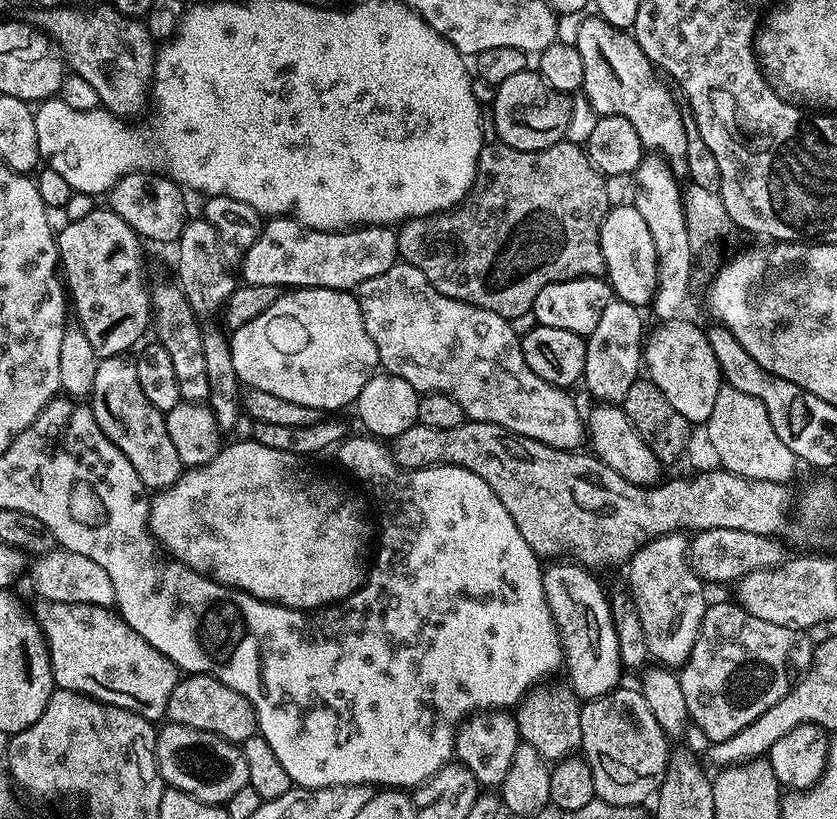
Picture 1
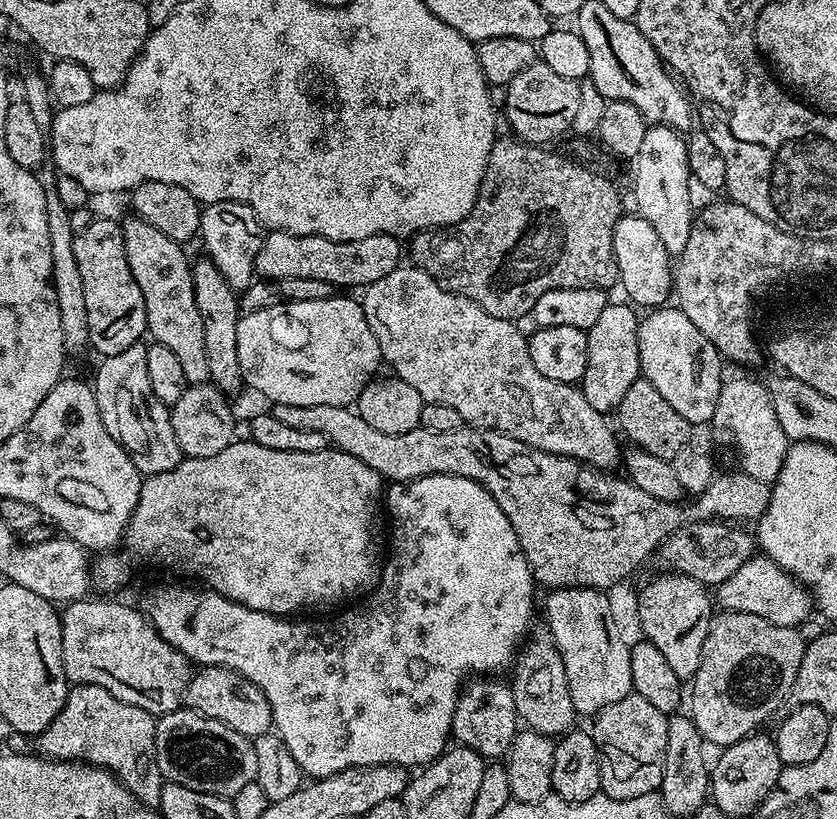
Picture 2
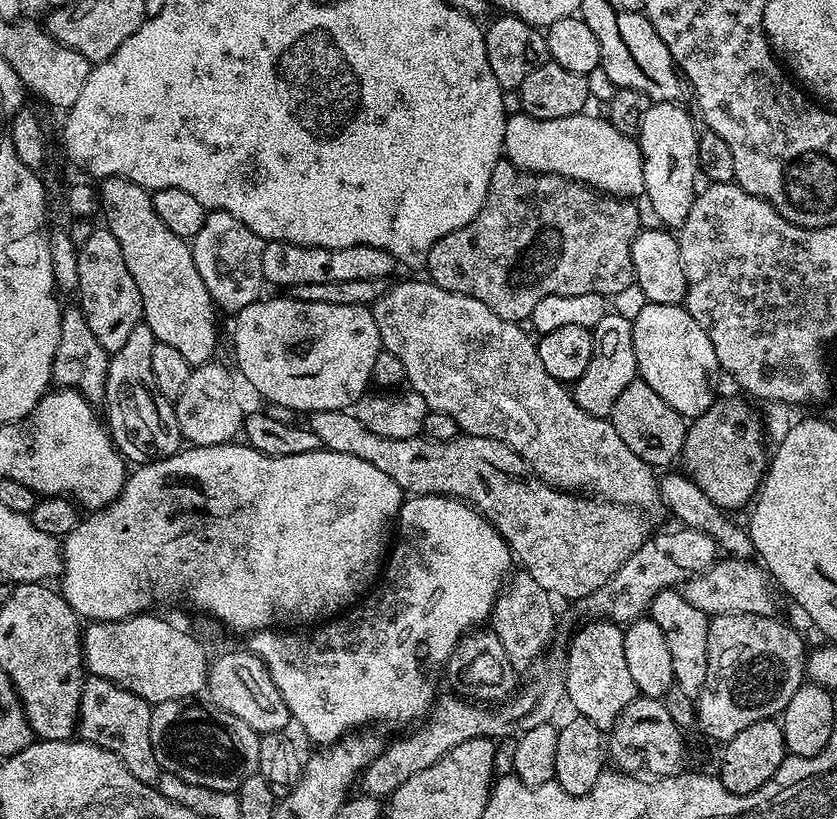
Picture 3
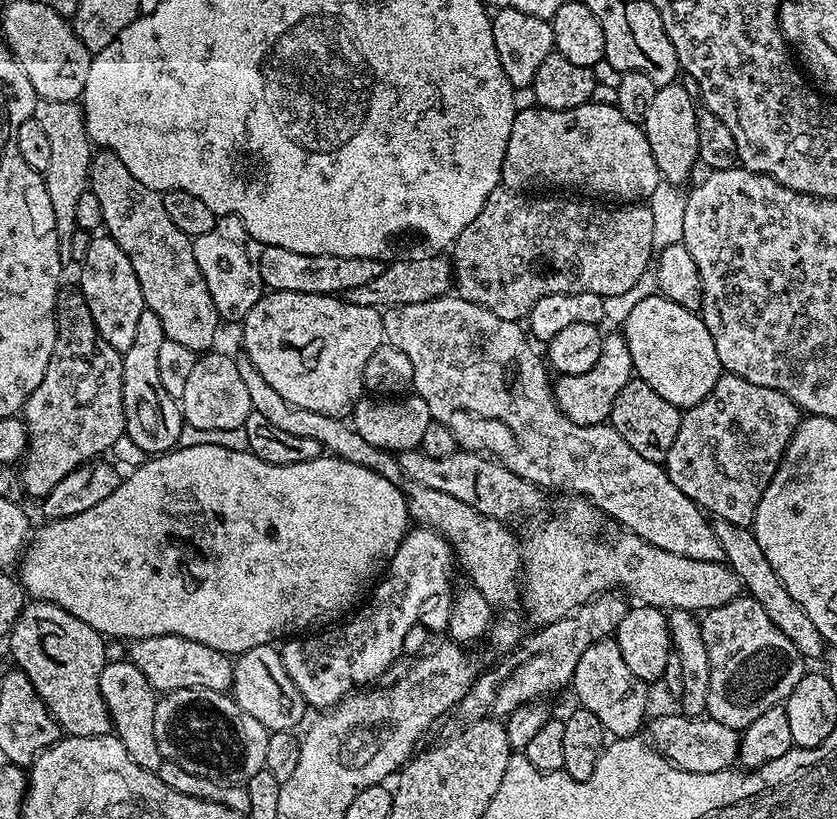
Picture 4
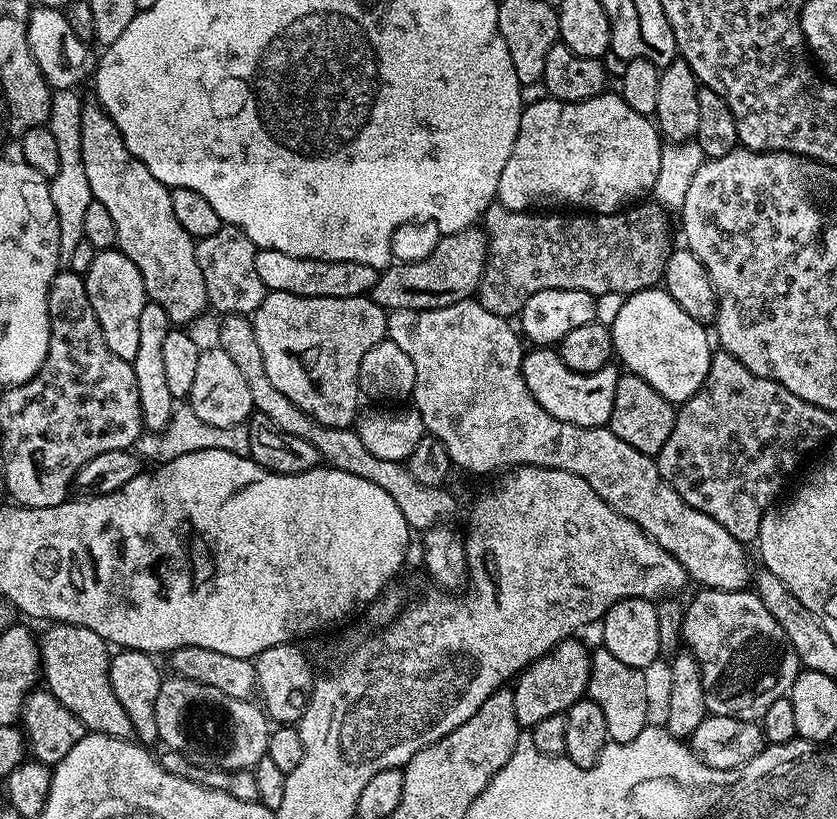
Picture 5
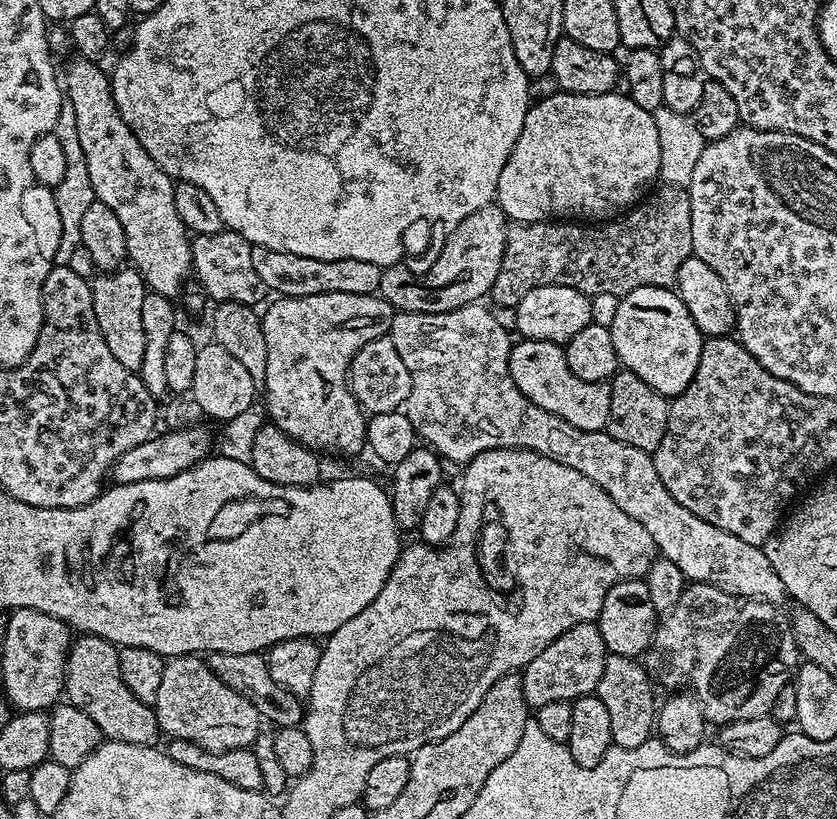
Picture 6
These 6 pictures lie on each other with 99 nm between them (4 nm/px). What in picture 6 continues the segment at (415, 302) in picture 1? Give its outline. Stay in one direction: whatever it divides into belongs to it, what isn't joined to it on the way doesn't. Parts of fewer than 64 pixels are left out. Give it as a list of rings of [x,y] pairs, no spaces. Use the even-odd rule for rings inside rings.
[[[477,302],[438,314],[396,312],[393,315],[390,335],[402,362],[406,362],[406,370],[410,370],[412,383],[402,410],[406,418],[410,418],[410,426],[414,426],[417,437],[445,461],[453,460],[457,466],[467,464],[486,450],[499,448],[525,448],[546,458],[554,458],[554,462],[562,462],[562,466],[586,474],[586,478],[590,478],[594,486],[602,486],[602,490],[606,490],[606,494],[610,494],[630,518],[642,522],[646,534],[654,538],[657,553],[674,562],[674,566],[682,570],[685,581],[709,584],[726,594],[783,605],[786,593],[782,578],[778,578],[774,566],[770,566],[770,558],[766,558],[763,547],[742,542],[742,538],[734,538],[734,534],[726,534],[726,530],[710,526],[710,522],[702,522],[702,518],[690,514],[690,510],[686,510],[686,506],[678,503],[670,490],[662,486],[662,478],[658,478],[658,470],[649,453],[626,446],[626,442],[618,442],[607,431],[578,430],[578,426],[570,426],[570,422],[542,410],[542,406],[534,406],[534,402],[514,386],[514,378],[510,378],[513,337],[508,337],[499,318],[487,312],[484,306]]]

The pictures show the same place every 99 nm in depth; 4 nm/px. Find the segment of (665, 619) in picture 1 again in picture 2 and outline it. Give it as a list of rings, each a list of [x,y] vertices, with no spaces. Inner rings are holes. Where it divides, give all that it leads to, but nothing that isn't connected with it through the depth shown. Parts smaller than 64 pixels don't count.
[[[679,574],[656,576],[640,592],[636,600],[636,616],[640,619],[643,639],[648,640],[666,657],[670,670],[681,682],[691,682],[702,662],[702,646],[714,615],[714,600],[709,589],[694,578]]]

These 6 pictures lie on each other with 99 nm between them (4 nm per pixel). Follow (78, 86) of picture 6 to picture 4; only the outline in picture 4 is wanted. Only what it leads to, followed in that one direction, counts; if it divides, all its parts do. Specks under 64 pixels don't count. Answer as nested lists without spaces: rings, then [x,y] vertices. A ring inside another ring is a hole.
[[[103,150],[93,155],[87,187],[102,205],[103,231],[111,240],[118,242],[118,246],[122,246],[122,254],[130,258],[130,266],[134,266],[134,274],[138,274],[145,308],[158,314],[158,319],[162,321],[164,339],[178,342],[198,354],[209,351],[215,345],[212,343],[216,340],[216,331],[222,327],[222,321],[218,310],[214,310],[214,298],[210,298],[210,290],[206,290],[206,278],[202,278],[202,270],[198,270],[198,262],[194,259],[193,237],[182,234],[182,230],[174,226],[174,221],[166,214],[163,195],[150,190],[150,186],[142,186],[142,182],[138,182],[138,178],[126,170],[122,158]]]

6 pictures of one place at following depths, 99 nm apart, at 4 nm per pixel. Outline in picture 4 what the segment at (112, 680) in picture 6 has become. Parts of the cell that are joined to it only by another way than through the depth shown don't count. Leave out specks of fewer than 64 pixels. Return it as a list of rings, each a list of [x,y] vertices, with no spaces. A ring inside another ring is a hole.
[[[45,600],[25,603],[14,622],[6,643],[12,647],[15,667],[30,678],[38,698],[60,724],[61,733],[69,736],[106,736],[112,732],[112,719],[106,710],[98,678],[106,663],[105,637],[86,626],[74,614],[66,614]]]

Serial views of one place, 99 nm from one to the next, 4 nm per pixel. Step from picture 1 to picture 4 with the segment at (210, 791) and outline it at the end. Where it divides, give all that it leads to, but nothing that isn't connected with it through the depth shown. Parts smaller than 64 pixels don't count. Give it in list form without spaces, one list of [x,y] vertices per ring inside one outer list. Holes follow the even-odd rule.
[[[183,688],[163,693],[154,710],[154,738],[163,759],[178,762],[190,774],[223,784],[244,784],[266,762],[269,731],[238,706],[231,695]]]

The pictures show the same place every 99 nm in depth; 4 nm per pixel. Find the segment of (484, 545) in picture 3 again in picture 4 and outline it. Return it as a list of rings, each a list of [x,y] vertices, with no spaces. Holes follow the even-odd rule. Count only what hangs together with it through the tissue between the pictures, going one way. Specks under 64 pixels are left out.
[[[413,527],[402,538],[394,558],[379,577],[374,591],[367,597],[368,605],[366,600],[363,607],[353,611],[343,622],[327,630],[285,639],[280,648],[280,657],[286,666],[286,674],[290,674],[294,686],[298,686],[305,705],[312,707],[313,704],[316,710],[327,710],[349,695],[354,686],[375,685],[379,681],[376,679],[386,675],[388,667],[399,658],[400,651],[404,648],[404,639],[415,624],[425,624],[428,628],[440,628],[440,630],[447,629],[454,595],[452,566],[454,568],[454,553],[447,540],[428,528]]]

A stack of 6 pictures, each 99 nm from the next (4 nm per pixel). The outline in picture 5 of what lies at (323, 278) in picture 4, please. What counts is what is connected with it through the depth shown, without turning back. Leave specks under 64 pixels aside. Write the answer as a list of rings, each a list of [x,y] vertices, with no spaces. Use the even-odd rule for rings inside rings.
[[[261,248],[257,251],[254,266],[258,270],[258,278],[262,278],[268,292],[285,292],[310,298],[368,296],[381,274],[381,269],[366,266],[366,262],[311,260],[310,258],[282,254],[282,250],[270,250],[269,248]]]

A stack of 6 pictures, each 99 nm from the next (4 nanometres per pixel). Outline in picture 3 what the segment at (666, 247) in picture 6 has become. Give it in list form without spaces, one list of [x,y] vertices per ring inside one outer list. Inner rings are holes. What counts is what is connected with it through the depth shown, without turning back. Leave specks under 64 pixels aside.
[[[502,158],[494,166],[494,174],[490,174],[490,186],[486,190],[486,202],[482,202],[476,217],[470,222],[466,222],[466,226],[446,234],[446,238],[438,238],[438,242],[434,242],[428,255],[426,276],[432,283],[442,286],[442,290],[457,292],[482,302],[482,306],[494,310],[494,314],[498,314],[498,318],[524,322],[531,317],[534,306],[538,306],[538,302],[542,302],[542,298],[550,298],[550,294],[598,294],[605,298],[611,298],[620,290],[625,290],[636,278],[634,262],[632,261],[632,243],[641,230],[639,211],[631,199],[606,196],[603,192],[596,191],[595,188],[590,188],[586,184],[579,184],[577,180],[571,180],[565,176],[551,176],[541,172],[523,172],[522,169],[515,168],[509,160]]]

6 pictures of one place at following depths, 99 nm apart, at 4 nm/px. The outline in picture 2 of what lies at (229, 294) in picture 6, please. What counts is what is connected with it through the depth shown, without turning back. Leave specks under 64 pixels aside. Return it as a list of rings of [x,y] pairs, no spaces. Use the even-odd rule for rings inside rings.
[[[214,202],[203,205],[200,214],[199,239],[204,239],[204,248],[207,259],[218,266],[222,278],[230,282],[230,286],[236,293],[245,292],[257,279],[256,259],[258,250],[262,250],[262,242],[266,235],[266,229],[260,223],[260,219],[242,202]]]

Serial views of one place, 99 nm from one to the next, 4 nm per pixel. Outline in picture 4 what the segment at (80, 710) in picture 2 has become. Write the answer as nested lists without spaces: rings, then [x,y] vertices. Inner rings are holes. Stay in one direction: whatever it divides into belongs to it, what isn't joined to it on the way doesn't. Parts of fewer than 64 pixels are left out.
[[[128,658],[109,659],[98,678],[98,686],[112,719],[112,732],[120,739],[122,746],[126,746],[126,754],[130,754],[138,766],[155,772],[162,759],[154,738],[154,710],[158,699],[156,689],[150,686],[146,674],[142,674],[142,670],[138,670],[138,666],[134,666]]]

